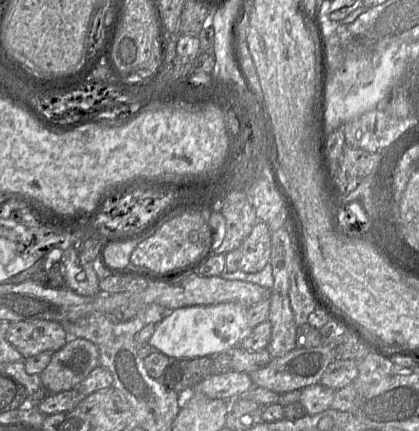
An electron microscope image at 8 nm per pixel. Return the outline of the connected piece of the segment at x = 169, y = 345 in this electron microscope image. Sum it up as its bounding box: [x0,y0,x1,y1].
[148,303,252,358]

